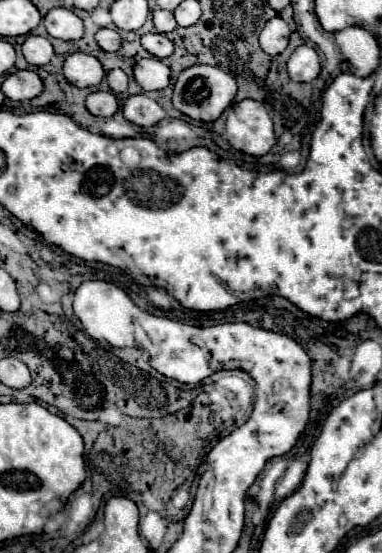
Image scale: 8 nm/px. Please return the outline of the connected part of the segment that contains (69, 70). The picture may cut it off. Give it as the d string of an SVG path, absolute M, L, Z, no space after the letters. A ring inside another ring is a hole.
M75 52L65 58L63 74L73 86L89 88L89 86L97 86L103 80L105 70L95 56L85 52Z

